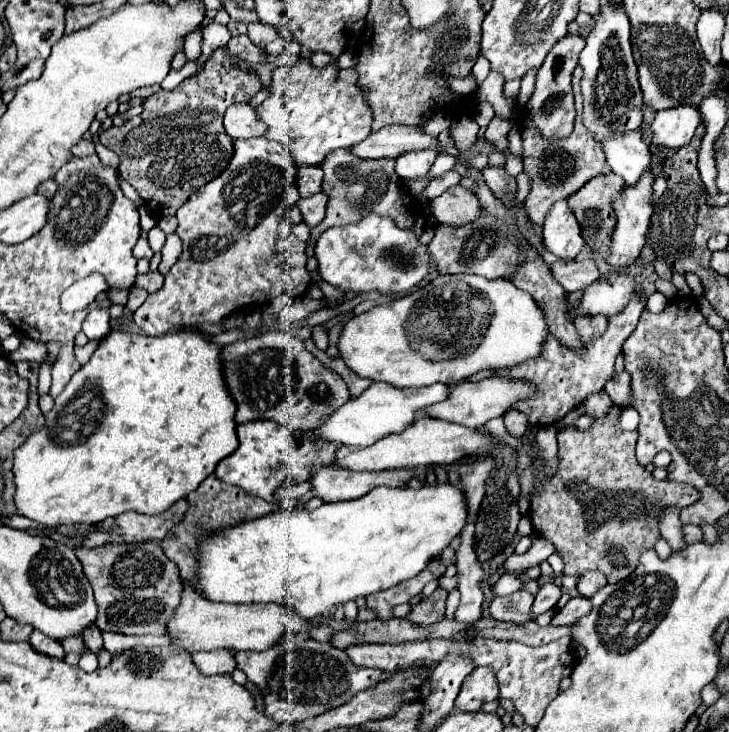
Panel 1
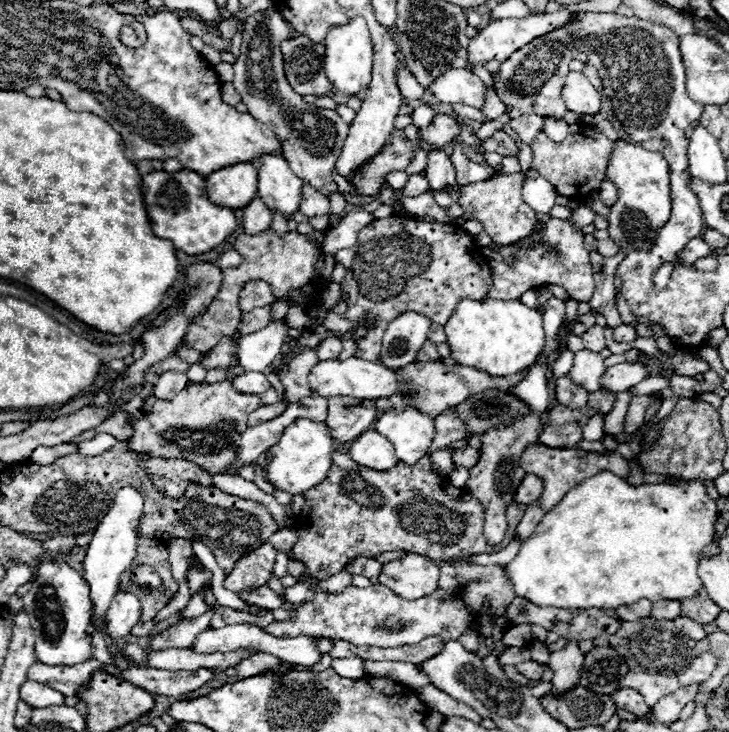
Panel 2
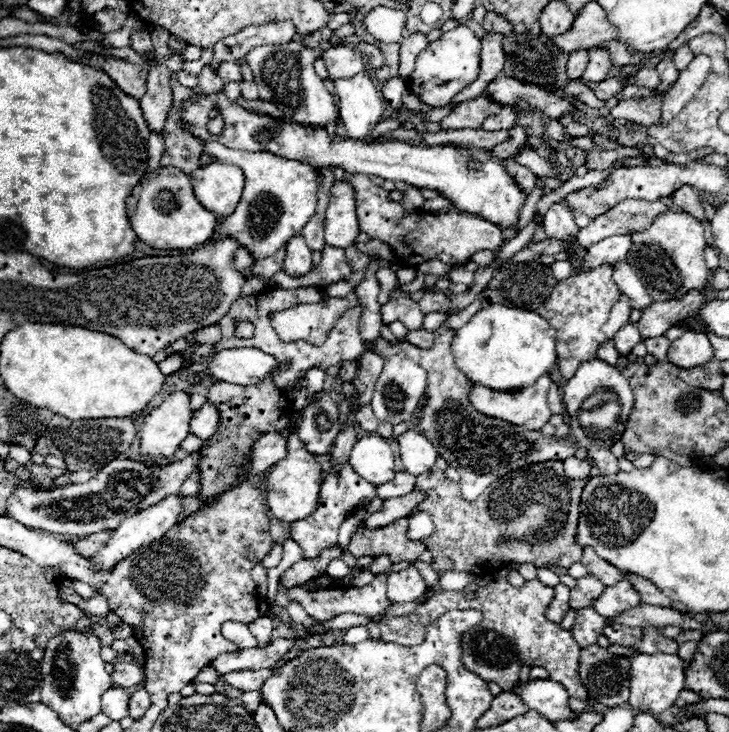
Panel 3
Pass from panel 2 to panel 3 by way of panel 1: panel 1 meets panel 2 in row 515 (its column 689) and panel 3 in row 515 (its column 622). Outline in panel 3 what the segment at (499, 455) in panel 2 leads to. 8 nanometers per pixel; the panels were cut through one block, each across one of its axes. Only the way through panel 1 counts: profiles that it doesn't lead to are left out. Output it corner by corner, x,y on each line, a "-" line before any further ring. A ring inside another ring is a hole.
538,462
530,464
526,468
512,470
510,474
502,476
494,484
490,484
474,502
464,500
460,494
460,486
456,482
450,482
444,472
426,472
418,476
416,490
430,490
430,498
418,506
418,510
430,512
434,520
434,534
422,540
422,544
434,554
432,568
438,574
458,570
458,572
470,572
478,578
494,576
502,566
508,562
516,564
534,564
540,566
564,566
570,568
574,562
580,562
582,548
574,544
576,538
576,526
578,526
578,506
580,506
580,494
586,486
586,480
570,480
564,476
562,462

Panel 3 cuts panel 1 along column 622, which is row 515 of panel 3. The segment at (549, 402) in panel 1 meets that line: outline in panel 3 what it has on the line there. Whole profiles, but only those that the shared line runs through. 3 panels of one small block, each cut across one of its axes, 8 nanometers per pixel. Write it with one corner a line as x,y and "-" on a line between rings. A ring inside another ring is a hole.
344,464
342,468
330,468
326,478
324,478
324,482
322,482
322,490
320,490
320,498
318,498
318,508
314,510
314,514
310,514
304,520
298,520
298,522
290,524
290,536
302,548
304,558
316,560
320,550
336,546
338,528
344,522
344,516
350,510
354,510
360,502
372,500
374,496
376,496
374,494
374,486
370,486
370,482
362,480
354,472
354,468
350,464

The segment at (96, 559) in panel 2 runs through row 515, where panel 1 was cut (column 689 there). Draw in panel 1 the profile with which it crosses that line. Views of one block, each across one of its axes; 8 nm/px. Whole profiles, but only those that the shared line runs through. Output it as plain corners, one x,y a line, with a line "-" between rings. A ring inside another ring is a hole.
694,106
660,110
656,112
656,118
650,126
652,144
658,148
668,148
670,152
678,150
692,140
698,124
700,124
700,112

